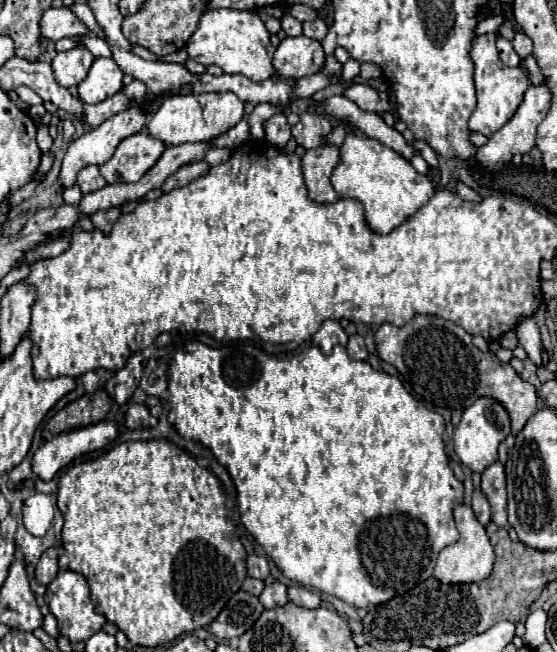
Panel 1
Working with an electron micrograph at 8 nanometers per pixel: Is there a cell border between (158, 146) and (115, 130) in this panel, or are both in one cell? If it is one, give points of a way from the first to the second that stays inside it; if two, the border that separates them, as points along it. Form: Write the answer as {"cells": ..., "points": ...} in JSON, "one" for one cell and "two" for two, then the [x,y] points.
{"cells":"two","points":[[99,167],[112,158],[118,144],[122,140],[138,132],[146,131]]}

